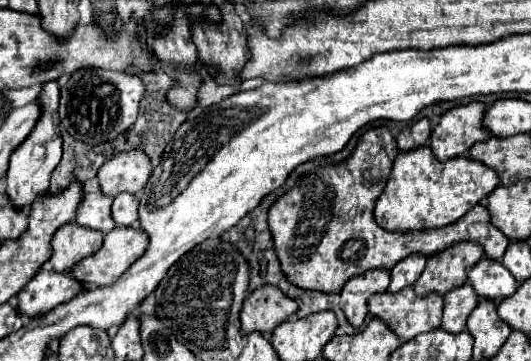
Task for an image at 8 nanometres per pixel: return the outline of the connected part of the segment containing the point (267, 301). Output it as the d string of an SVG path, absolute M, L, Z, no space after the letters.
M263 285L249 293L241 311L241 329L243 333L253 331L273 331L279 323L287 321L297 311L297 301L281 293L273 285Z

